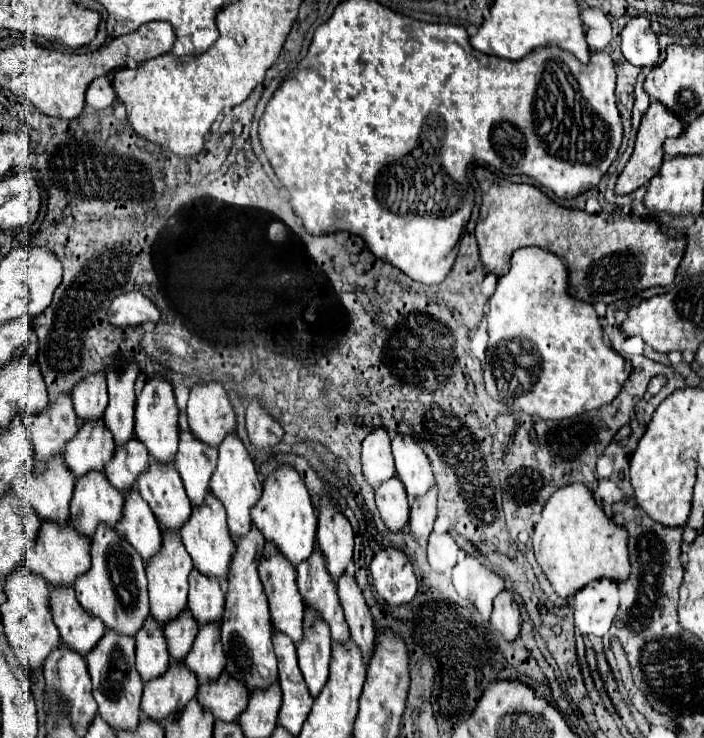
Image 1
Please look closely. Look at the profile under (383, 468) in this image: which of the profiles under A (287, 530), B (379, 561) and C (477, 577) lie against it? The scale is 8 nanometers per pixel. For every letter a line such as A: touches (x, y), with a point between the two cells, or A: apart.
A: apart
B: apart
C: apart

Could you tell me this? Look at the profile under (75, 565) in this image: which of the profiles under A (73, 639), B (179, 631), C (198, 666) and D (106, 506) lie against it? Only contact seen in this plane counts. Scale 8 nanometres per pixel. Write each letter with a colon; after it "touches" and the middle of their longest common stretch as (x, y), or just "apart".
A: touches (60, 588)
B: apart
C: apart
D: touches (78, 530)

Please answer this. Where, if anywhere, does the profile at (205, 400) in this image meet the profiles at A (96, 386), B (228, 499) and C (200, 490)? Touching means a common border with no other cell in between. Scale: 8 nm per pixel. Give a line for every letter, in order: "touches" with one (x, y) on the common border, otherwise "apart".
A: apart
B: touches (224, 437)
C: touches (200, 440)

